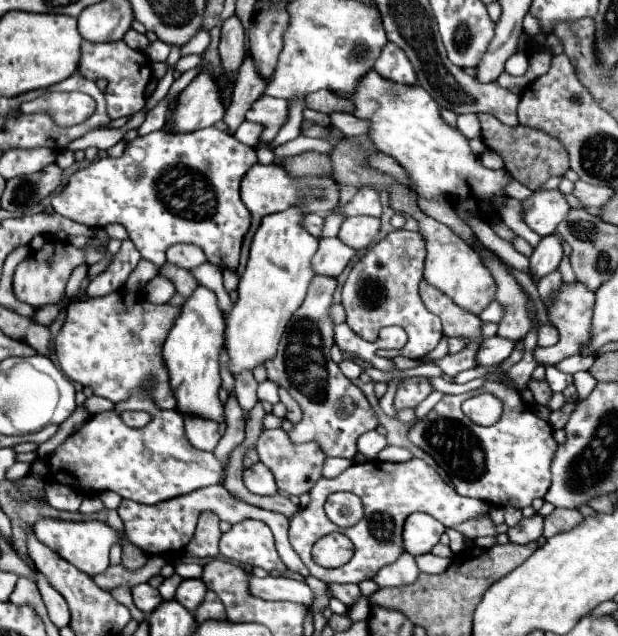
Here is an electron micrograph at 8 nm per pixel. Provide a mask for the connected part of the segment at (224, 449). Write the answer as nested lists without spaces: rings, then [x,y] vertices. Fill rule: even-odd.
[[[235,393],[229,395],[227,403],[225,403],[225,433],[221,437],[221,441],[217,443],[217,449],[213,451],[215,457],[225,465],[225,461],[229,459],[229,453],[245,439],[245,419],[243,419],[243,409],[239,407],[239,403],[235,401]]]

